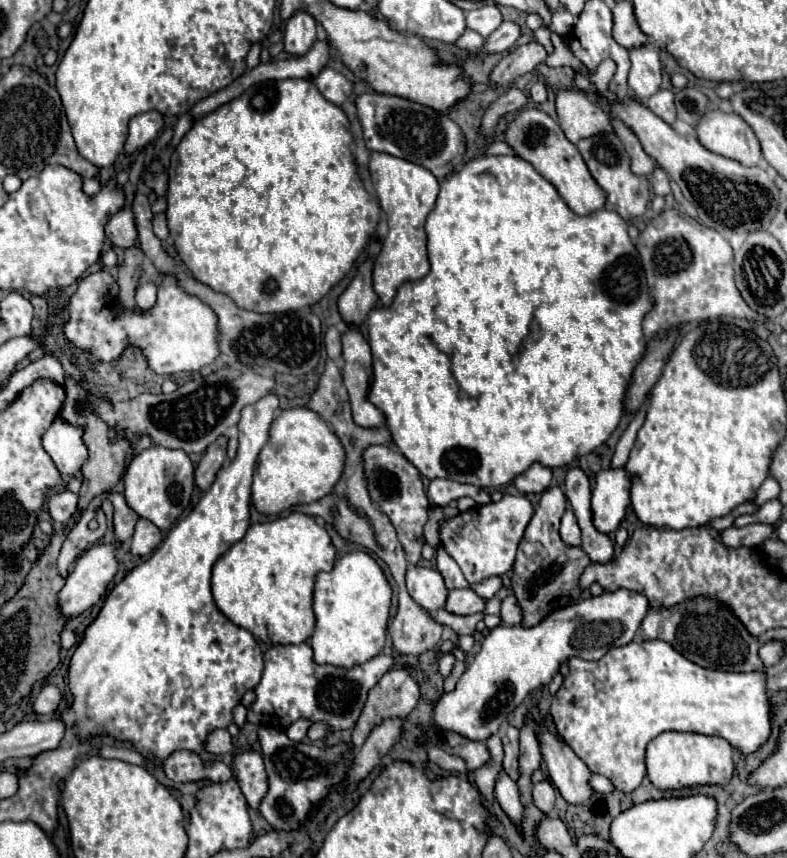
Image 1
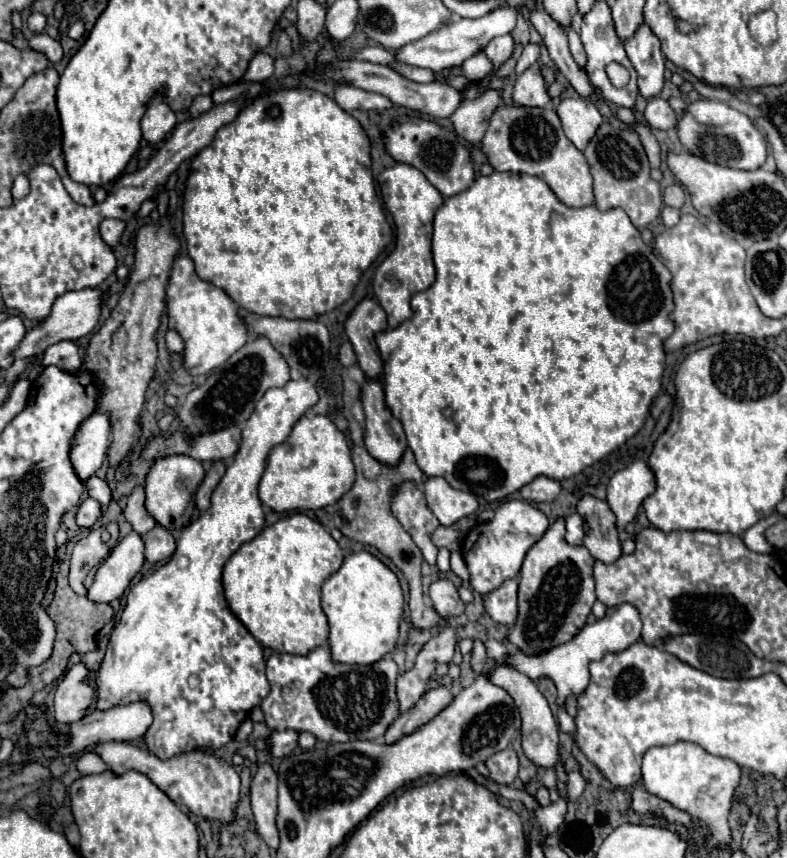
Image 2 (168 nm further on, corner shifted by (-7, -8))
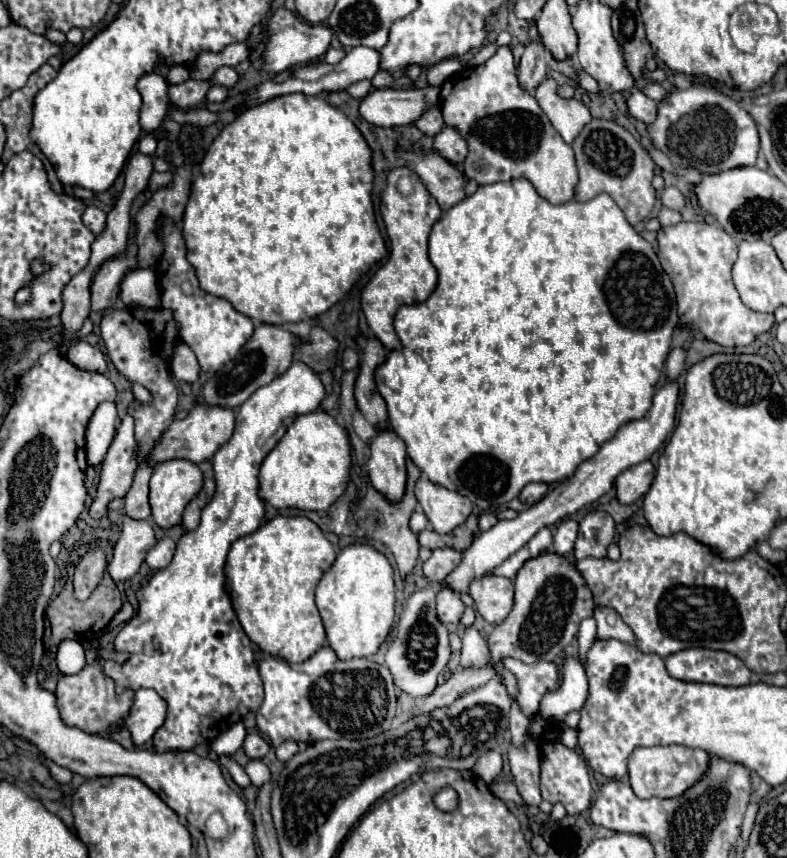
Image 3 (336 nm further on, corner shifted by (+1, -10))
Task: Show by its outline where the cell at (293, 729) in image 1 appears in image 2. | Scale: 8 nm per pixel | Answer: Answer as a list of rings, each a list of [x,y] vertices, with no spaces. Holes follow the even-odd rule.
[[[288,730],[272,732],[270,740],[272,740],[272,750],[270,750],[272,756],[284,758],[298,746],[298,732],[288,732]]]

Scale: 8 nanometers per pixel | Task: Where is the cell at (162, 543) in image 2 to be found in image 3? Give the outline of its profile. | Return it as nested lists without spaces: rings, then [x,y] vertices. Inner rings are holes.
[[[162,538],[156,542],[154,548],[150,548],[146,556],[146,564],[152,570],[162,570],[164,566],[168,566],[168,562],[172,562],[174,552],[176,552],[176,542],[172,538]]]

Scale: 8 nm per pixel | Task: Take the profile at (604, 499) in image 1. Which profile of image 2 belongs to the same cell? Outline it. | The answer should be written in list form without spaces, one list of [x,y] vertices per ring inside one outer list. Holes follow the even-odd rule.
[[[634,460],[618,470],[606,486],[606,502],[616,516],[616,528],[622,530],[630,524],[646,496],[656,490],[652,470],[644,460]]]

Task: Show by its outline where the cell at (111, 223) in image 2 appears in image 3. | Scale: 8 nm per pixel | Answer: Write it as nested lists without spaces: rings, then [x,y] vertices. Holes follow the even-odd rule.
[[[88,206],[84,210],[84,214],[82,214],[82,220],[84,220],[84,226],[88,230],[98,234],[104,228],[104,224],[106,224],[106,214],[100,208],[96,208],[96,206]]]

